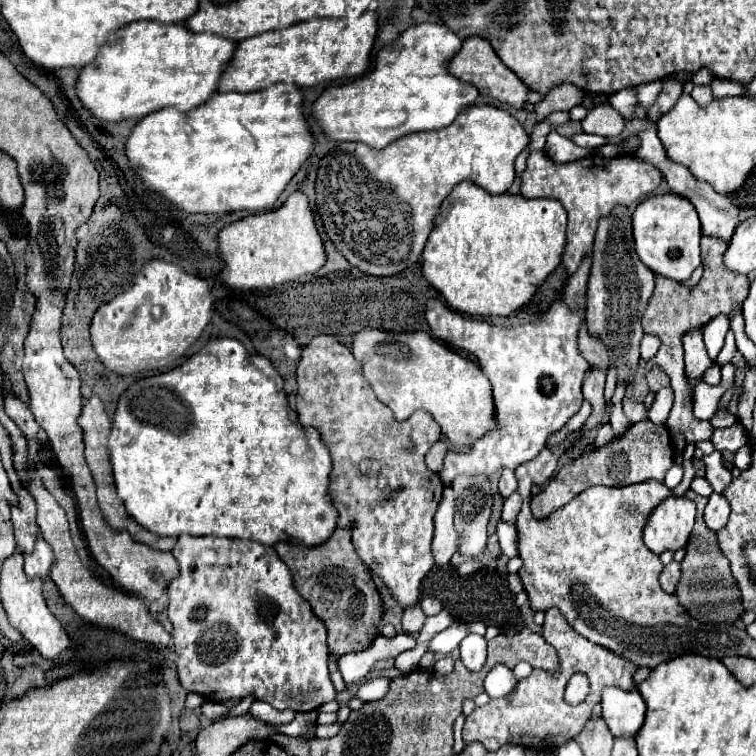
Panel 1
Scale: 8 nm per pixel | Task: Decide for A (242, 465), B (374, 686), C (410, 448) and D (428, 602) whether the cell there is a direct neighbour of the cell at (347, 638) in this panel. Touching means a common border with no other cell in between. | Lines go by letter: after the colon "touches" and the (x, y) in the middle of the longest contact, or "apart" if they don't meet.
A: touches (303, 545)
B: apart
C: touches (354, 547)
D: apart

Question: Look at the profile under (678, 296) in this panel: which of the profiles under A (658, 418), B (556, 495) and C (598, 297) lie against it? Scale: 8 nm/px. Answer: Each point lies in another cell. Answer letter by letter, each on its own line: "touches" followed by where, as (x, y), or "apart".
A: touches (672, 403)
B: touches (668, 429)
C: touches (647, 304)

